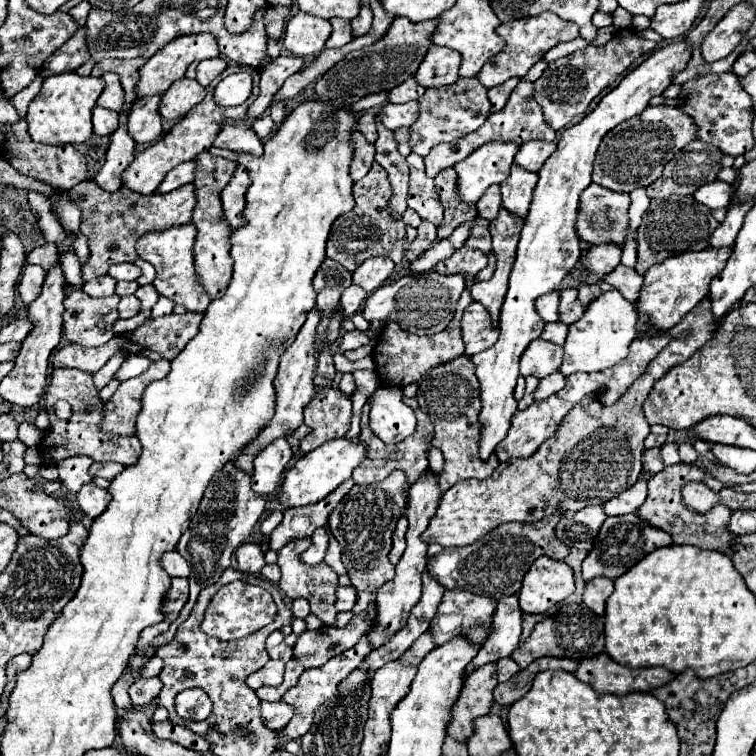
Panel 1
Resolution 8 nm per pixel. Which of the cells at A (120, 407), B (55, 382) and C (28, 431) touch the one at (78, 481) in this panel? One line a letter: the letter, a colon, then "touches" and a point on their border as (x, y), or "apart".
A: apart
B: touches (75, 456)
C: apart

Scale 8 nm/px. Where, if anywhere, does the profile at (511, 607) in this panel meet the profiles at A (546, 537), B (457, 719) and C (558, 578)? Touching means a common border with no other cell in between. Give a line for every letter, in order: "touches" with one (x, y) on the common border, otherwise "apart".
A: touches (506, 595)
B: touches (478, 667)
C: touches (518, 603)

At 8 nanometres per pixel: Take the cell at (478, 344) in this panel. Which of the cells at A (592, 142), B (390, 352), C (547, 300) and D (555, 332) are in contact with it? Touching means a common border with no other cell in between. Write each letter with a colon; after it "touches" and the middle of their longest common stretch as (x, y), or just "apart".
A: touches (493, 344)
B: touches (460, 326)
C: apart
D: apart

